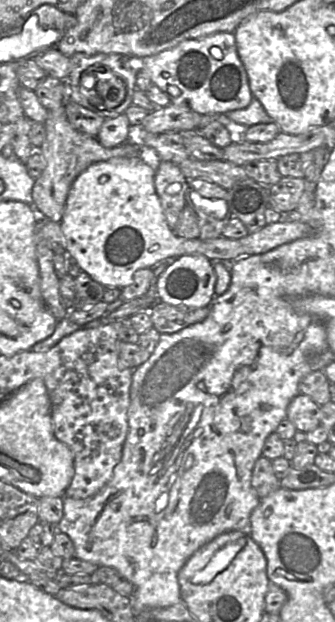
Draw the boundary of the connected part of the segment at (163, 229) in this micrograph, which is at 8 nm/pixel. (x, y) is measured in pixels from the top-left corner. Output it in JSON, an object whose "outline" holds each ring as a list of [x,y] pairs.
{"outline":[[[141,156],[113,158],[90,165],[73,182],[60,221],[66,241],[66,254],[82,271],[105,287],[124,288],[133,281],[134,273],[143,268],[152,268],[162,261],[186,254],[202,254],[212,261],[235,261],[268,252],[278,246],[305,238],[313,234],[312,228],[298,220],[283,220],[267,223],[256,232],[239,239],[218,236],[214,239],[185,239],[178,237],[170,228],[160,198],[154,185],[156,170]]]}

